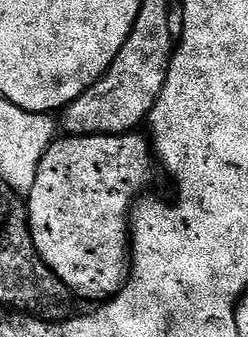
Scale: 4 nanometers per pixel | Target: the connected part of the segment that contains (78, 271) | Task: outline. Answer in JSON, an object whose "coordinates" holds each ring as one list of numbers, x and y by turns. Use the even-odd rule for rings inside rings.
{"coordinates":[[129,133,126,135,68,135,67,137,57,138,46,149,46,153,44,154,44,156,42,157,42,161,38,165,38,173,34,177,34,185,26,192,28,224,30,225,30,233,32,234,32,240,34,241,34,249,40,255,40,259,42,261,46,261,46,265,49,267,49,269,52,270,54,274,56,274,56,276,60,278,60,280,62,280,63,283,72,290,72,294,77,300,100,299,96,301,107,301,111,299,113,295,116,295,120,292,120,288,124,286,125,280,128,279,128,273,130,270,130,212,137,200,141,198,142,192,140,192,140,190,142,190,143,187,147,185,148,181,152,177,152,163,154,167,154,152,152,150,152,146,149,143,149,140,145,138,145,136,144,139,142,136,140,136,140,133]]}

